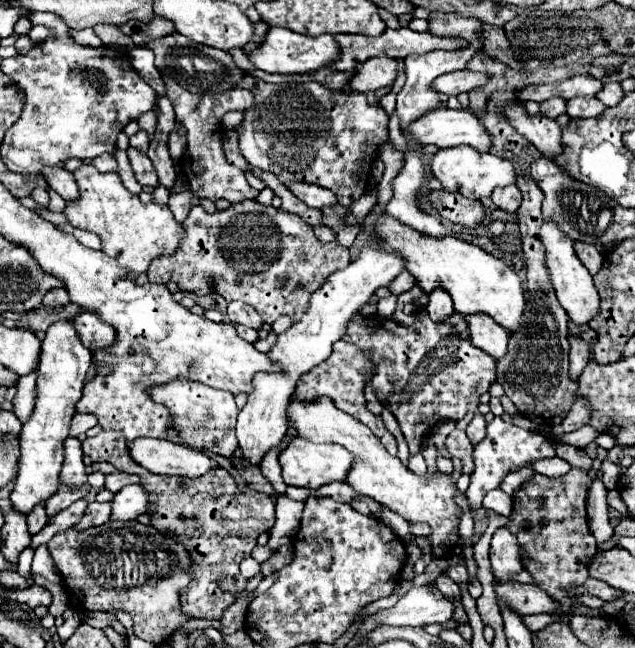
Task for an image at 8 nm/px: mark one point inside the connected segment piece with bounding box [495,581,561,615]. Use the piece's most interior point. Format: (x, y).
(529, 599)

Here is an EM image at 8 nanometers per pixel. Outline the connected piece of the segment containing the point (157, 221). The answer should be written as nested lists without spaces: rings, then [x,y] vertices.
[[[81,165],[75,173],[79,185],[79,201],[65,207],[65,217],[73,227],[97,233],[101,237],[101,251],[115,257],[129,275],[137,277],[147,271],[149,263],[161,255],[173,255],[185,237],[181,223],[175,221],[167,205],[145,205],[133,193],[129,193],[117,173],[101,173],[93,165]]]

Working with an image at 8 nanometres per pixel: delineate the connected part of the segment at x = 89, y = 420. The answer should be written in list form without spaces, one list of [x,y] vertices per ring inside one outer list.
[[[75,413],[73,419],[71,419],[71,435],[73,437],[79,437],[83,433],[87,433],[91,427],[97,425],[97,419],[95,415],[89,415],[89,413]]]

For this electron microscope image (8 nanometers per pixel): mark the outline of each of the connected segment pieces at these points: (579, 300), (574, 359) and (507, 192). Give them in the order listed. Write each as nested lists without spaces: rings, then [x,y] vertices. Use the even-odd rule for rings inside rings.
[[[543,221],[539,237],[541,237],[541,243],[545,245],[547,271],[549,271],[549,277],[551,277],[551,283],[555,287],[555,293],[557,293],[561,307],[567,311],[567,315],[573,323],[577,323],[577,325],[589,323],[589,319],[593,315],[597,315],[599,295],[597,295],[597,289],[593,285],[591,273],[583,267],[583,263],[575,255],[575,241],[569,239],[569,235],[565,235],[555,221]]]
[[[569,335],[569,359],[571,359],[571,367],[569,367],[569,375],[571,379],[579,379],[579,375],[583,373],[583,369],[587,367],[587,363],[591,361],[591,345],[581,339],[579,335]]]
[[[509,185],[509,187],[503,187],[503,189],[499,187],[497,191],[493,191],[491,199],[499,209],[503,209],[507,213],[515,213],[521,205],[521,193],[515,185]]]

